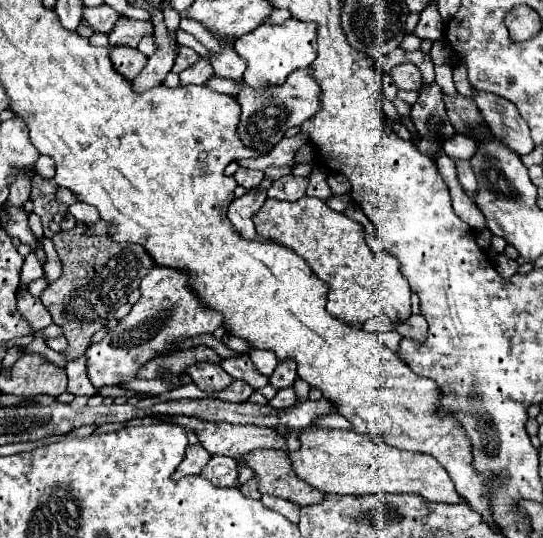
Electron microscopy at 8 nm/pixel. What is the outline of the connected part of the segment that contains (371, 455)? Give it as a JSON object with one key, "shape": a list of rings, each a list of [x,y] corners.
{"shape":[[[315,425],[301,429],[299,441],[301,447],[297,451],[287,451],[291,467],[299,479],[321,493],[417,493],[435,503],[463,503],[447,471],[429,455],[399,451],[349,429],[337,429],[333,433],[333,429]]]}

